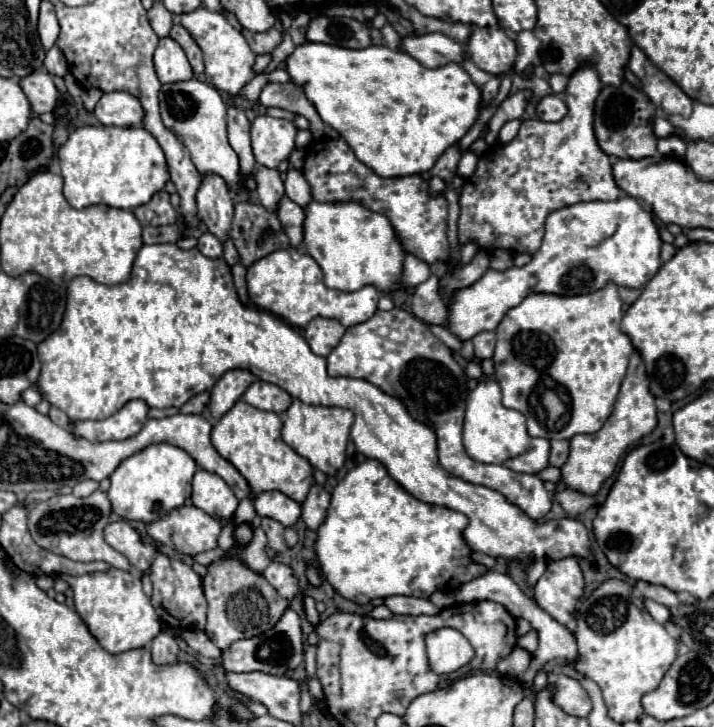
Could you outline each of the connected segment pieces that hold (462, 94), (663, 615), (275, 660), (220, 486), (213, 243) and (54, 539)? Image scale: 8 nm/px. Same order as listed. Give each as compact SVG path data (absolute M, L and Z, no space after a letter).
M307 41L295 47L293 55L287 59L287 73L295 83L303 85L307 99L317 107L321 119L341 133L349 147L353 147L357 159L373 167L381 177L421 175L429 171L435 161L449 147L459 143L477 123L483 105L481 87L473 83L461 65L447 63L437 69L427 69L411 55L385 45L345 49Z
M645 599L645 607L653 615L655 621L659 621L663 625L669 625L673 621L673 613L665 605L659 605L659 603L653 603L651 599Z
M287 609L279 623L263 633L261 637L245 639L233 643L229 649L221 651L221 665L229 673L251 673L251 671L263 671L271 675L283 675L293 671L299 663L303 663L303 641L301 641L301 625L299 615L293 609Z
M197 471L193 477L193 495L191 501L195 507L203 509L211 517L231 519L239 501L233 495L231 487L217 475L207 471Z
M203 233L203 235L199 237L197 249L199 249L205 257L211 257L211 259L221 259L221 257L223 257L223 245L221 245L221 241L219 241L213 233Z
M95 491L89 497L75 497L75 495L57 495L49 501L37 503L29 513L29 531L37 545L49 549L57 555L63 555L73 561L105 561L117 569L131 571L131 563L109 547L103 539L103 529L111 517L111 503L105 491Z

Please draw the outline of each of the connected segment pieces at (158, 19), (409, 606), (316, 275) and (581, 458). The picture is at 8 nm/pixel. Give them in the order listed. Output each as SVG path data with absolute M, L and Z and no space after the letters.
M153 3L153 7L147 11L149 15L149 23L153 27L153 31L159 35L159 37L167 37L171 27L173 27L173 15L165 9L163 3Z
M387 597L385 605L395 615L437 615L441 609L435 607L429 599L417 599L417 597Z
M293 247L275 251L273 255L253 263L253 267L247 269L247 287L249 299L259 309L269 311L295 327L305 327L317 315L337 319L343 327L351 327L371 319L379 303L379 291L373 285L365 285L351 293L329 289L319 265L307 253L297 253Z
M633 351L627 375L621 383L621 391L617 395L613 413L605 421L605 425L597 433L589 435L575 435L571 439L571 453L567 463L561 467L563 483L567 487L595 495L605 479L609 479L617 467L617 463L623 459L623 455L629 451L631 445L635 445L639 439L649 435L657 425L657 407L655 397L649 391L649 379L645 375L645 363L637 351Z

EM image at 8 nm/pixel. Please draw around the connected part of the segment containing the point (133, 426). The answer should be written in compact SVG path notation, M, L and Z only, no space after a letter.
M129 401L115 415L105 421L73 421L73 435L77 439L89 441L121 441L137 435L147 421L147 403L145 401Z

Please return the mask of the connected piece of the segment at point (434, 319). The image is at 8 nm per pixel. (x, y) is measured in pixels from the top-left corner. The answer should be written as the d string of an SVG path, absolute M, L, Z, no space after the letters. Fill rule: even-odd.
M431 275L425 283L421 283L413 297L411 297L411 309L417 319L429 323L429 325L449 325L449 313L445 309L443 299L439 297L439 277Z

